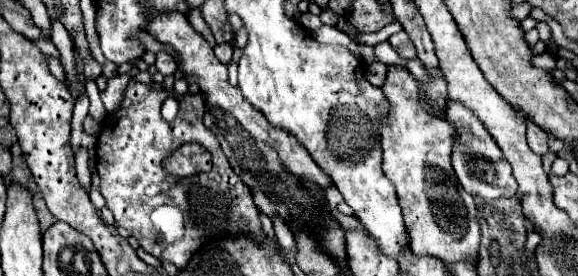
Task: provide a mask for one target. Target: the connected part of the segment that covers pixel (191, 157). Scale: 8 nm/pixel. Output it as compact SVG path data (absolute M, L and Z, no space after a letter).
M184 144L180 148L176 148L166 160L164 160L164 170L168 174L176 174L176 176L192 176L196 172L200 172L200 162L212 162L212 156L206 148L202 148L200 144Z

